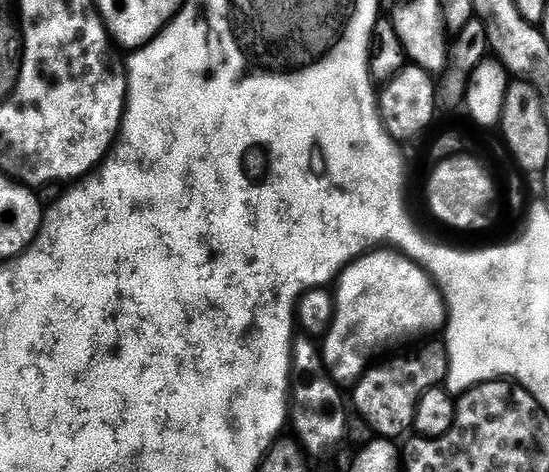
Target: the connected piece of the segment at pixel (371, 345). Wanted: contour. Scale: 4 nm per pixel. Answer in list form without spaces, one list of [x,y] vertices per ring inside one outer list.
[[[374,248],[369,254],[362,255],[350,263],[336,279],[332,290],[334,313],[329,329],[320,342],[322,364],[331,378],[339,384],[353,383],[362,377],[368,364],[375,361],[374,354],[389,342],[402,342],[405,338],[418,338],[421,334],[441,331],[446,324],[446,301],[435,286],[433,278],[405,254],[392,248]]]

